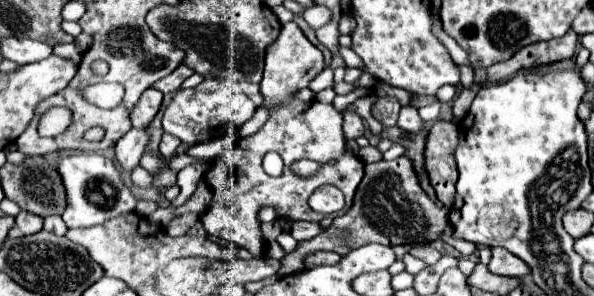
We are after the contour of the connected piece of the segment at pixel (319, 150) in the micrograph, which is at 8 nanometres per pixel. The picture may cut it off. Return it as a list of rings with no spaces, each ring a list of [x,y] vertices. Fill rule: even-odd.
[[[295,22],[282,25],[278,38],[266,50],[263,78],[260,82],[260,92],[264,96],[262,106],[268,108],[270,116],[256,134],[240,138],[232,150],[222,154],[226,156],[224,162],[230,168],[230,158],[234,156],[234,160],[238,160],[232,168],[236,184],[230,192],[224,192],[224,196],[216,200],[200,218],[210,236],[234,242],[236,246],[246,248],[252,254],[260,254],[264,250],[264,238],[256,214],[262,206],[272,206],[278,212],[278,218],[284,216],[290,220],[320,222],[324,214],[314,212],[308,206],[308,198],[312,196],[314,188],[322,184],[334,184],[336,188],[340,188],[346,196],[346,210],[352,206],[352,196],[364,176],[364,164],[356,154],[346,150],[342,114],[330,104],[300,102],[298,98],[294,98],[294,94],[306,84],[310,84],[322,70],[322,52],[306,38]],[[268,150],[276,150],[284,160],[284,172],[278,178],[268,176],[262,168],[262,156]],[[300,158],[310,158],[324,166],[312,178],[298,178],[290,172],[290,164]]]

